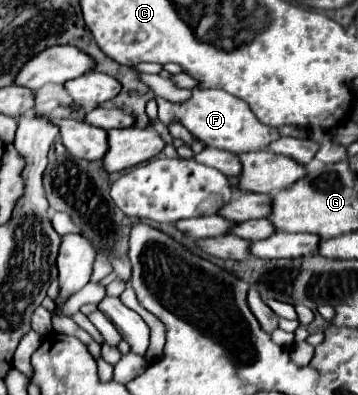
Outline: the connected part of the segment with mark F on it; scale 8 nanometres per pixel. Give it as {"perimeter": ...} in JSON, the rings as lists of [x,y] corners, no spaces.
{"perimeter":[[[194,89],[190,99],[186,99],[184,103],[172,103],[162,97],[158,97],[156,103],[158,103],[158,119],[162,125],[168,127],[172,123],[180,123],[196,139],[204,141],[208,147],[224,149],[236,155],[246,151],[266,149],[274,139],[280,137],[274,127],[262,125],[244,101],[240,101],[238,97],[232,97],[230,93],[222,89]]]}

